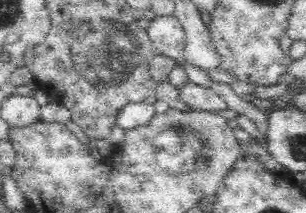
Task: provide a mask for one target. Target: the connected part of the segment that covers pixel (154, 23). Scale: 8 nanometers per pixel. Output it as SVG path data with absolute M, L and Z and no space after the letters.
M157 16L150 21L147 36L155 55L165 55L172 59L184 59L186 47L185 29L175 16Z

